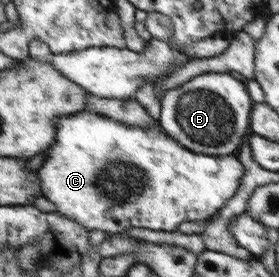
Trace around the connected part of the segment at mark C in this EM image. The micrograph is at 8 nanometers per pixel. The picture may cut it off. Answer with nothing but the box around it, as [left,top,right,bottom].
[38,110,246,236]

